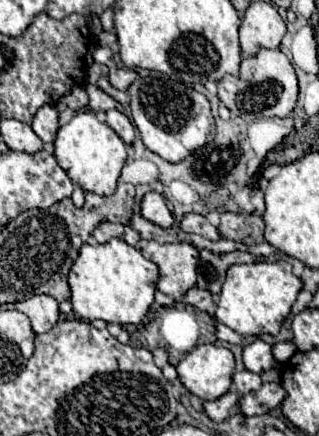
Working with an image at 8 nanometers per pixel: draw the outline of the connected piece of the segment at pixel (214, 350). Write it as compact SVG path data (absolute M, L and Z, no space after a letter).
M198 345L176 367L184 387L204 401L214 401L230 391L234 355L222 345Z

